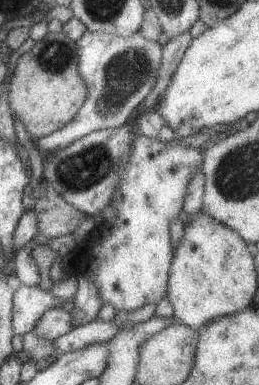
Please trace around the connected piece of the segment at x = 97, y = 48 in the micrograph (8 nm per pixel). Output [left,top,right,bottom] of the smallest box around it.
[35,30,162,156]

